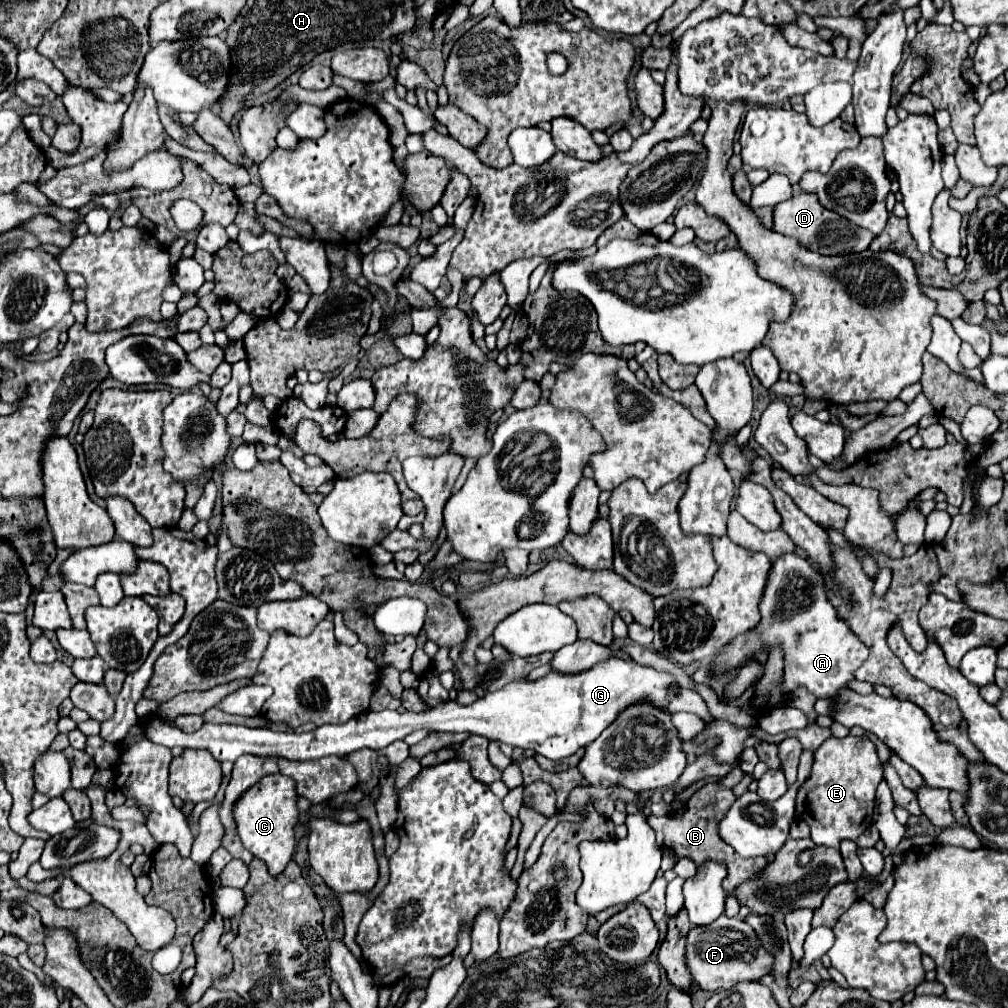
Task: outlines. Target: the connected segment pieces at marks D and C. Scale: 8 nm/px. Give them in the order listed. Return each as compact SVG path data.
M801 191L799 195L793 195L787 201L781 201L773 207L773 229L789 235L799 241L799 245L807 247L809 251L821 253L821 255L845 255L845 253L859 253L869 247L875 235L871 231L855 227L855 223L843 219L841 215L835 215L833 211L825 209L815 193Z
M277 773L265 775L259 783L249 787L233 805L233 819L237 823L237 833L241 837L243 847L261 861L265 861L271 875L279 875L279 871L283 871L283 867L291 861L291 855L295 851L293 827L299 819L295 801L297 793L293 779L287 779Z

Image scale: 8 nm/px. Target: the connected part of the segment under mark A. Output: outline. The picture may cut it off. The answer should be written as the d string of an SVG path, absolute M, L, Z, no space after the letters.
M797 553L779 555L771 563L767 587L759 601L759 613L761 621L751 631L731 639L731 643L709 661L709 681L735 677L745 661L755 659L757 653L771 653L779 647L785 663L779 683L783 695L791 695L803 687L815 697L833 697L839 689L849 687L849 681L855 679L855 671L869 657L869 647L849 629L827 599L825 577Z

